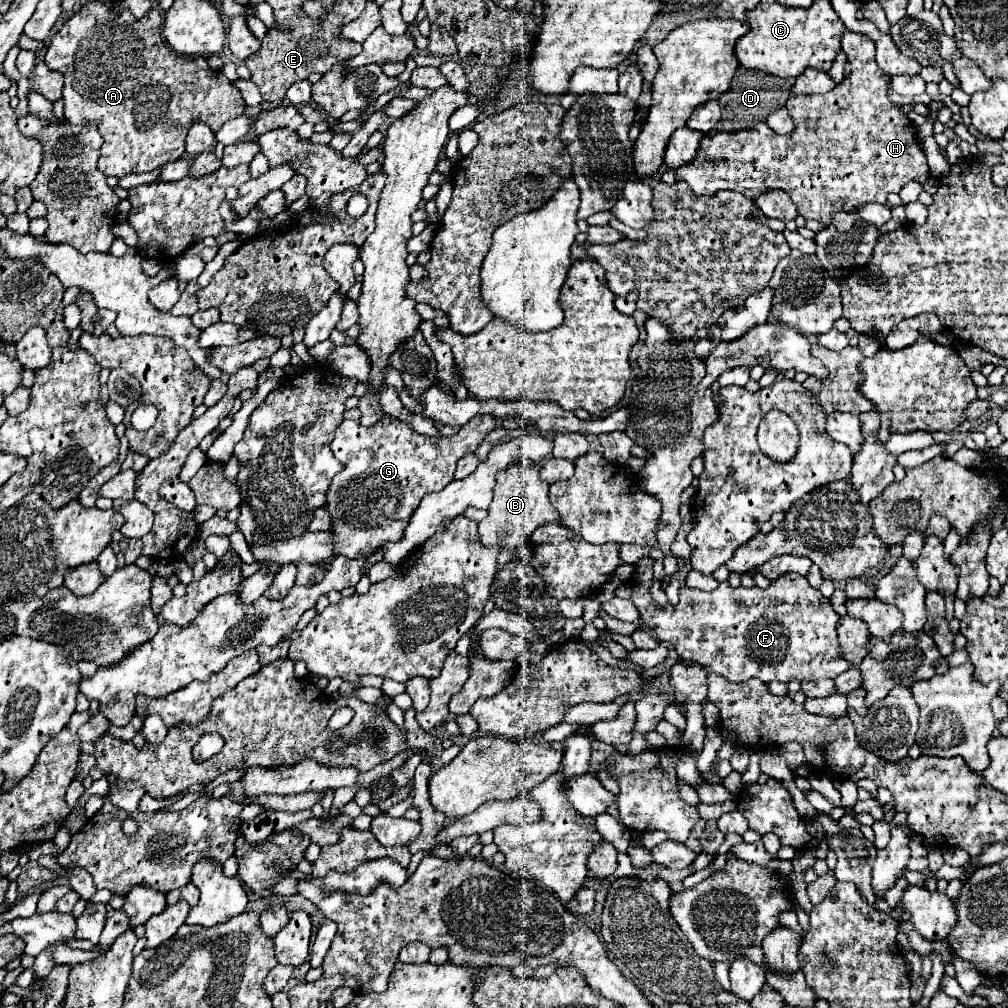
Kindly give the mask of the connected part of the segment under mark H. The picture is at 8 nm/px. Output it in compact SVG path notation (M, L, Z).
M846 30L842 34L842 48L848 56L852 74L826 94L790 96L786 108L796 124L790 134L778 136L766 126L766 122L760 122L750 130L736 134L716 132L704 136L696 158L676 170L676 180L688 182L692 192L698 196L712 196L716 190L734 190L756 200L762 190L780 188L792 198L792 202L796 202L804 220L818 220L822 224L828 224L834 212L850 212L868 202L886 204L886 196L890 192L900 192L900 188L910 180L924 184L928 180L928 164L916 136L916 126L886 96L890 76L876 66L876 44L864 34Z

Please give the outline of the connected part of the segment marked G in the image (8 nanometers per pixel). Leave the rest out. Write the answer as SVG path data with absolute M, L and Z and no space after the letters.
M480 414L480 418L472 418L472 422L464 424L460 432L452 436L422 436L408 428L408 424L394 422L376 422L374 426L362 426L356 420L344 420L336 428L336 436L332 440L334 456L342 458L344 470L332 478L328 490L328 512L332 516L332 532L334 532L334 552L346 558L364 558L372 554L382 542L392 540L398 542L404 534L404 528L414 514L416 506L428 492L438 492L446 484L452 482L456 462L476 450L476 446L484 440L488 432L494 430L494 418L488 414Z

